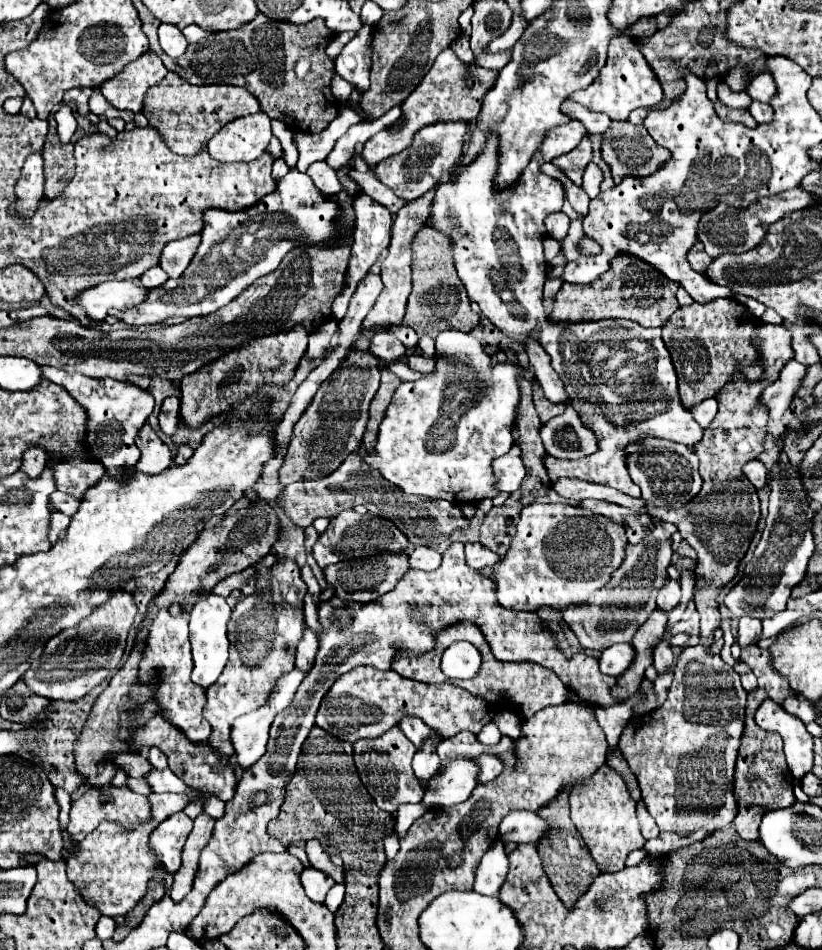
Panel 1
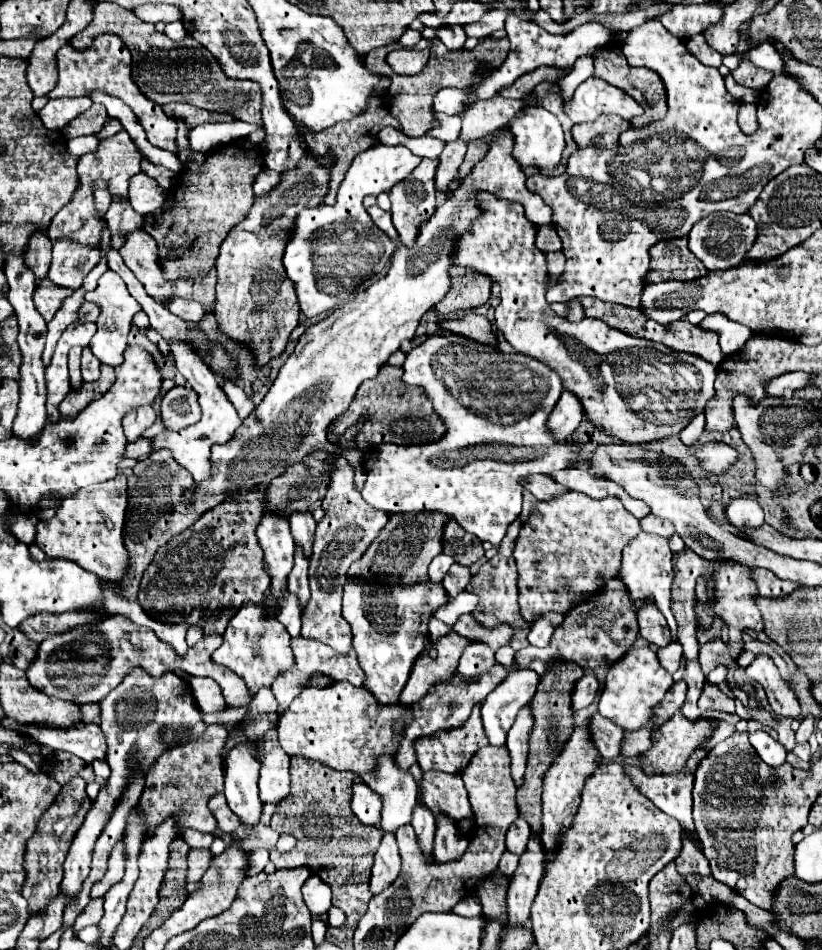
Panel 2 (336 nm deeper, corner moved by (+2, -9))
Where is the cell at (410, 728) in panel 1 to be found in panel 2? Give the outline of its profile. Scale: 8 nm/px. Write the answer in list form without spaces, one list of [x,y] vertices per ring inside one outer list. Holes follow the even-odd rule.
[[[437,818],[437,832],[435,832],[435,850],[433,858],[435,864],[459,860],[467,850],[467,838],[463,838],[457,826],[449,818]]]

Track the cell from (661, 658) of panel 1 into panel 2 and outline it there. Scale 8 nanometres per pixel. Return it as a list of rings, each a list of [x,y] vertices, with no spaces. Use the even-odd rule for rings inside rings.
[[[647,602],[645,606],[641,606],[637,610],[637,620],[639,620],[641,636],[647,642],[655,644],[657,648],[663,648],[663,646],[667,646],[671,642],[667,622],[665,622],[665,618],[659,612],[659,608],[657,608],[655,602]]]

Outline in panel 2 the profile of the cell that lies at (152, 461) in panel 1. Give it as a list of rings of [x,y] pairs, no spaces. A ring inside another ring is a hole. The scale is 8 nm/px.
[[[141,406],[139,410],[129,410],[123,416],[123,430],[129,442],[141,438],[141,434],[155,422],[155,412],[151,406]]]

